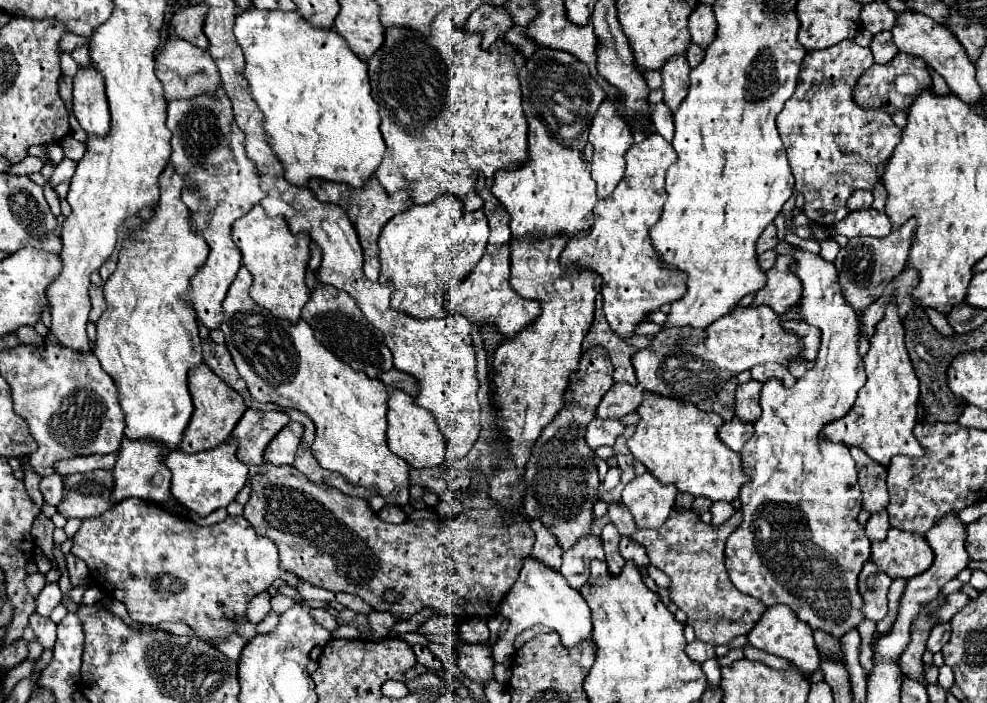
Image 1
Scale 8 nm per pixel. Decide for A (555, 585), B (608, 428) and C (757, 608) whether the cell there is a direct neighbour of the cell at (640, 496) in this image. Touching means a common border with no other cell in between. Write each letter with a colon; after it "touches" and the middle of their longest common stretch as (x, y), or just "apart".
A: apart
B: apart
C: touches (660, 526)

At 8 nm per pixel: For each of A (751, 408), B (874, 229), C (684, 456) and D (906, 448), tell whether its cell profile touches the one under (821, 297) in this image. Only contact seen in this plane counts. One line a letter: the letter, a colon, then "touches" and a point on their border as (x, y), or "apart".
A: touches (759, 404)
B: apart
C: touches (745, 472)
D: touches (847, 413)

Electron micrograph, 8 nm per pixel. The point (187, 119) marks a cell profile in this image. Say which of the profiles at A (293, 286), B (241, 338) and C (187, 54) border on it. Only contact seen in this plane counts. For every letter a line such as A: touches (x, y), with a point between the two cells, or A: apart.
A: touches (231, 235)
B: touches (226, 294)
C: touches (197, 95)

